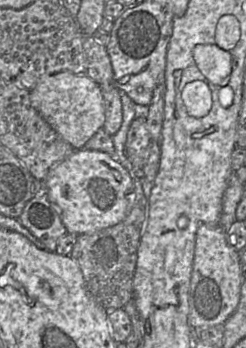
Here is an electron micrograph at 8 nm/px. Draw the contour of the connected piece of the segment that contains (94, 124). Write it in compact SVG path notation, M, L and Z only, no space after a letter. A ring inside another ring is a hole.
M60 71L43 75L30 90L30 100L44 120L75 150L82 149L103 128L105 107L101 87L86 74Z

